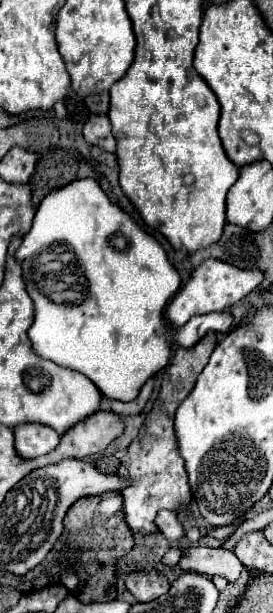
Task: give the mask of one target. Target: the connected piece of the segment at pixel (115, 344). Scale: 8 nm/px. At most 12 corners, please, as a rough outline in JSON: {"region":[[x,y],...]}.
{"region":[[94,177],[16,249],[34,351],[126,403],[232,315],[182,277]]}

